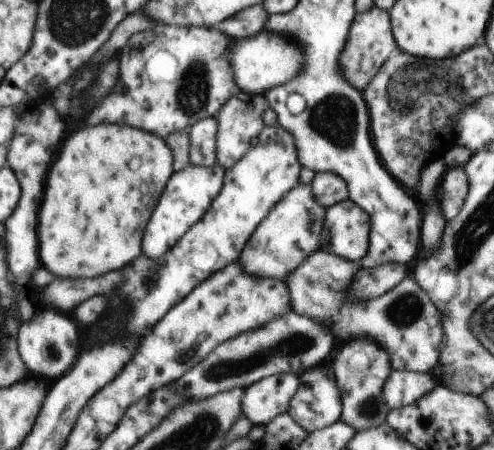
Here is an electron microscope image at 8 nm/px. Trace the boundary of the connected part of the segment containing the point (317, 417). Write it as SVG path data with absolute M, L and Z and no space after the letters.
M333 366L312 367L299 375L299 387L289 404L288 413L308 433L323 429L341 420L343 411L340 388Z

